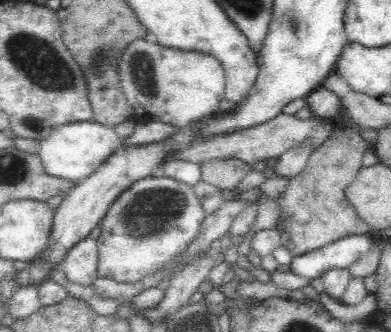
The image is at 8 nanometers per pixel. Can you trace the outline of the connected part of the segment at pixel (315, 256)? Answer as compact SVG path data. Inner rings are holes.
M370 233L340 237L338 241L332 241L320 249L293 256L290 263L291 273L315 280L330 269L348 268L370 251L372 242Z

